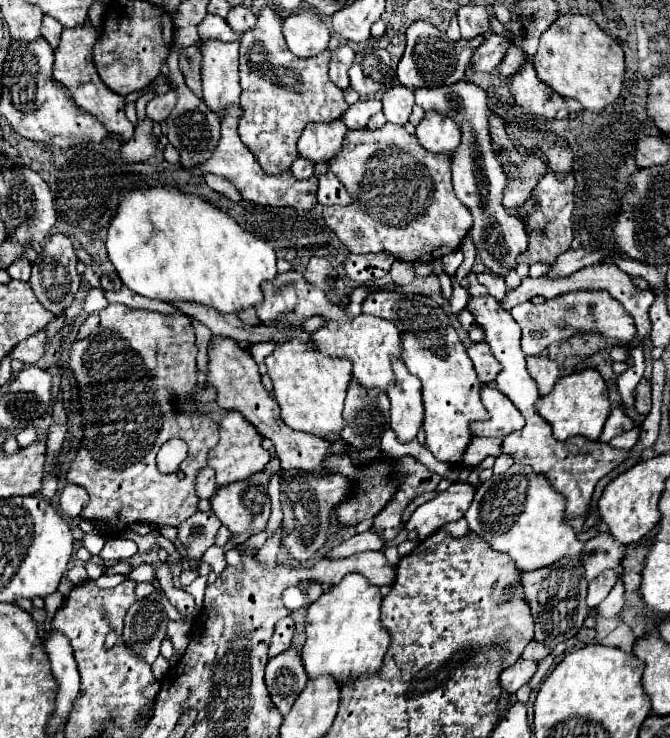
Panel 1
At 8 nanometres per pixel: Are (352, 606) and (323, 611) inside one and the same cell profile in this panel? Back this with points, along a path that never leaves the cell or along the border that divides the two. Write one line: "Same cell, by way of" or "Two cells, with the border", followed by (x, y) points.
Same cell, by way of (336, 606)

